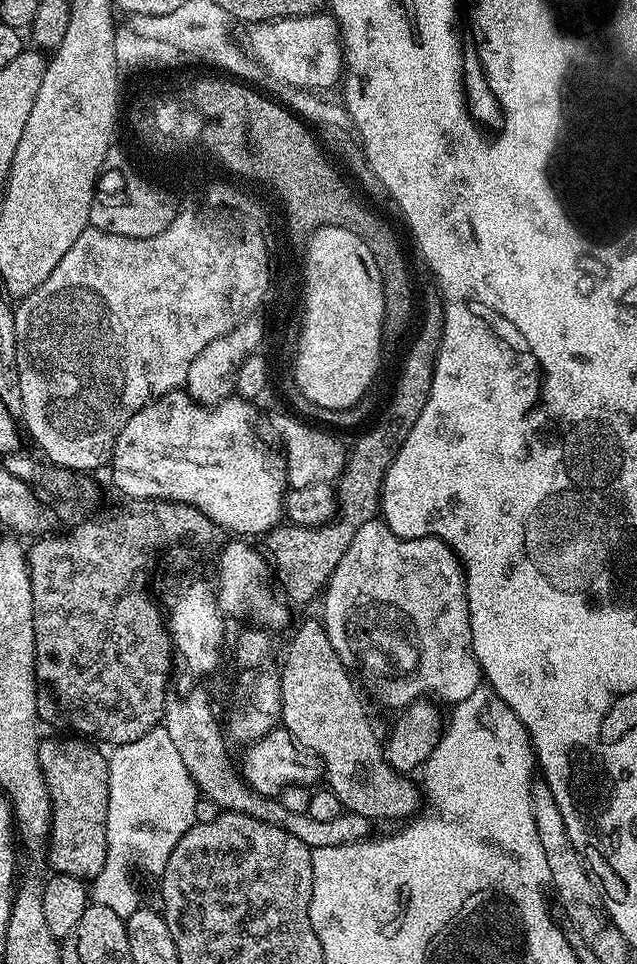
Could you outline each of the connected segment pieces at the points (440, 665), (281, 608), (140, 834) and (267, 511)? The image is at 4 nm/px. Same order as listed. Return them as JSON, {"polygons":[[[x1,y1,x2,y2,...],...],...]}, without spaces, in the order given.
{"polygons":[[[383,519,368,520,362,526,358,526,358,530,354,534,354,542,350,542,350,546,346,546,346,554,342,554,334,574,328,578,322,593,323,599,322,623,330,638,330,646,334,646,338,658,347,668,355,669,357,673,360,671,364,675,365,682,376,691,376,696,382,703,389,704,390,707,396,708,395,710,403,710,409,704,415,704,417,700,441,696,448,703,448,706,455,706,458,702,462,702,462,698,470,698,470,694,474,694,474,690,481,687,480,663,477,662,476,656,472,653,472,627,468,613,468,587,464,581,464,566,456,557,456,551,453,550,451,544,442,542,433,536,403,540,388,529]],[[232,538,228,545,220,552,220,561,216,564,216,580,214,591,216,602,220,605,221,613,225,617,249,616,253,625,265,630,284,628,288,624,287,603,280,604,281,597,272,593,273,581,270,579,270,564,265,553,251,548,251,543,240,538]],[[163,725,150,730,149,734,144,734,136,742,117,745,108,757,106,866,96,877,93,877,89,897,93,903,107,906,114,914,128,919,130,914,134,914,134,910,142,904,138,888,132,881,132,868,138,865,153,876,159,876,164,872,166,862,169,861,174,848,178,846,182,835,188,833,197,823,200,793,188,774,173,739]],[[187,391,167,392,164,396,147,404,142,410,138,410,138,414,134,414,130,418,130,422,126,422,126,426,122,426,122,434,118,434,116,444,112,447,110,469,112,468,113,486,128,500,173,500,176,504,189,504,202,510,202,514,206,514,206,518,210,518,217,529,224,531,225,528,226,531,232,532,228,534,235,534,240,538,252,538,248,536,260,535,263,537,285,519,284,494,289,489,288,475,283,455,273,445,272,449,266,441,256,440,255,434,252,433,252,408,253,405,243,398,229,398,220,404,205,406,197,404]]]}

